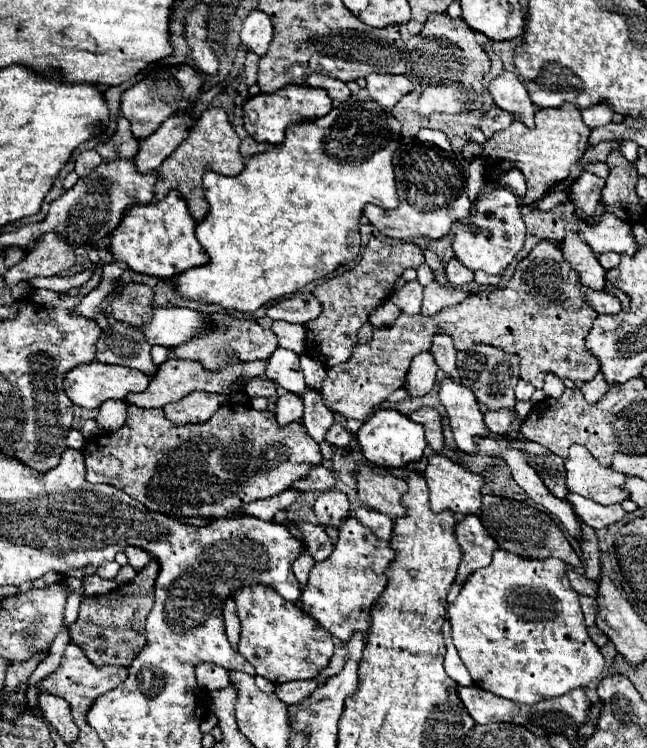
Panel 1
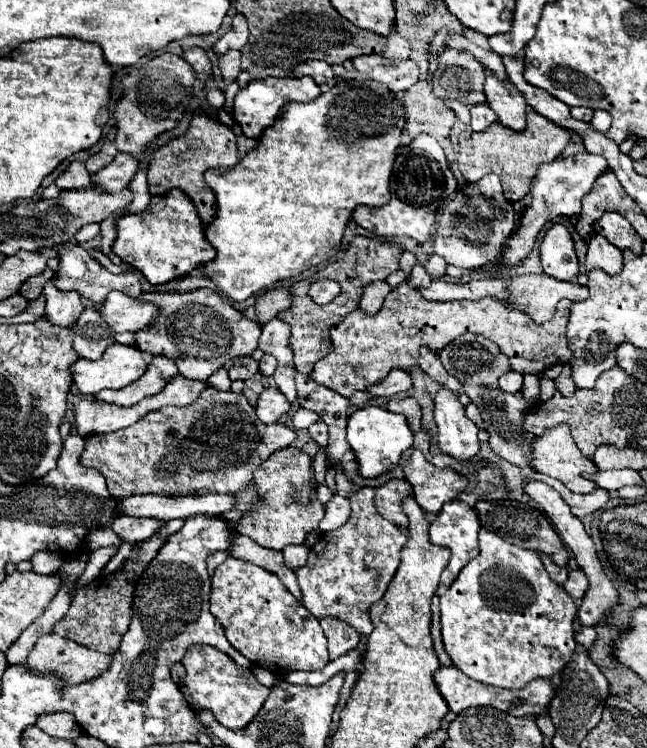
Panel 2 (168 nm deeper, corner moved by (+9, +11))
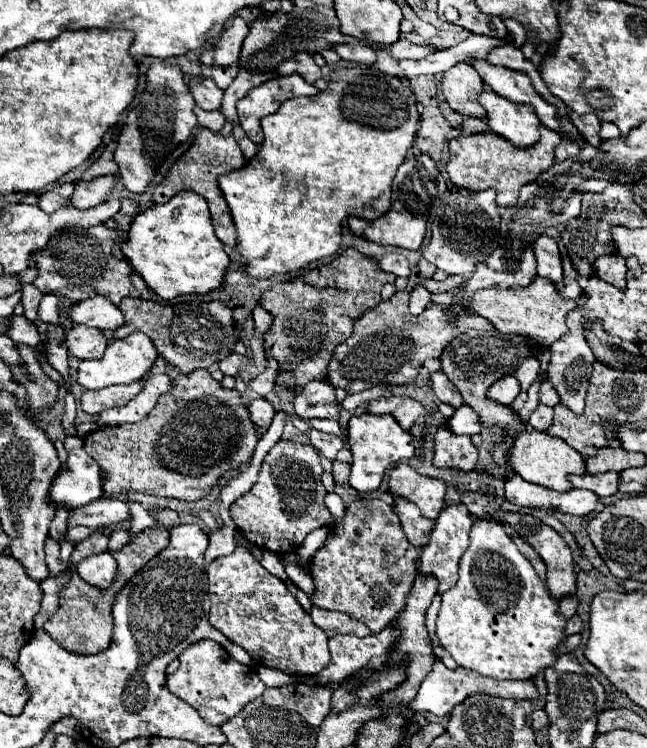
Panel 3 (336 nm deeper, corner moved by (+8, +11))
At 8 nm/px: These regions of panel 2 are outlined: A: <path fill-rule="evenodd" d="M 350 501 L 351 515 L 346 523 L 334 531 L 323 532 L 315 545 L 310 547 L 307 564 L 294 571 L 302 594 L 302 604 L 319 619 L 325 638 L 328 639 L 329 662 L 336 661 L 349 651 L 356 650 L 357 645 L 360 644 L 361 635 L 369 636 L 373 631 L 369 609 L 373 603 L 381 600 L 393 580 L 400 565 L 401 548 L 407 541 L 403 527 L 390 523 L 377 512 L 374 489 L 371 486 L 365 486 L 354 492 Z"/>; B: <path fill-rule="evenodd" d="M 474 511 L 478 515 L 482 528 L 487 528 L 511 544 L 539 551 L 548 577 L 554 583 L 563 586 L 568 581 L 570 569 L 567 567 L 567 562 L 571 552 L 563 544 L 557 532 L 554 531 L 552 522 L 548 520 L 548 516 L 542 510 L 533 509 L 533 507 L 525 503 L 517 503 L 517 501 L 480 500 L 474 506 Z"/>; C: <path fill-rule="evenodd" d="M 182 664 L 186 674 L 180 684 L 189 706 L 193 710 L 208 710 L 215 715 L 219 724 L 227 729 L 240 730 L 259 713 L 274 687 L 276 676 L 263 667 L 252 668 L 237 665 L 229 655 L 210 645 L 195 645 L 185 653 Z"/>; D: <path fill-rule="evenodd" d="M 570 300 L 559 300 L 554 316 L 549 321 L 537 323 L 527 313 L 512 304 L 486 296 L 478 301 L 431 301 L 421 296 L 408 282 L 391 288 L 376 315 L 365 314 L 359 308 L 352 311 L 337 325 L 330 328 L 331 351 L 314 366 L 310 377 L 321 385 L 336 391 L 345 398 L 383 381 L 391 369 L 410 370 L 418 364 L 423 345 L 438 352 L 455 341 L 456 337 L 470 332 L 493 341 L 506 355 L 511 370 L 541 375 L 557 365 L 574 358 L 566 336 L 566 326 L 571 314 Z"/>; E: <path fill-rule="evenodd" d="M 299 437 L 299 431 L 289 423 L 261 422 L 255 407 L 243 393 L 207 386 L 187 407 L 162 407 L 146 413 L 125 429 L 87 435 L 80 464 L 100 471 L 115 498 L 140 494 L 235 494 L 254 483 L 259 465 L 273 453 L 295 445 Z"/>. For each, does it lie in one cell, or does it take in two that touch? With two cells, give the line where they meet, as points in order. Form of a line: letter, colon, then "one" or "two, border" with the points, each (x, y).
A: two, border (319, 619), (323, 616), (339, 618), (361, 634)
B: two, border (541, 554), (547, 554), (557, 564), (566, 566)
C: two, border (252, 668), (251, 672), (254, 676), (262, 684), (271, 688)
D: one
E: one

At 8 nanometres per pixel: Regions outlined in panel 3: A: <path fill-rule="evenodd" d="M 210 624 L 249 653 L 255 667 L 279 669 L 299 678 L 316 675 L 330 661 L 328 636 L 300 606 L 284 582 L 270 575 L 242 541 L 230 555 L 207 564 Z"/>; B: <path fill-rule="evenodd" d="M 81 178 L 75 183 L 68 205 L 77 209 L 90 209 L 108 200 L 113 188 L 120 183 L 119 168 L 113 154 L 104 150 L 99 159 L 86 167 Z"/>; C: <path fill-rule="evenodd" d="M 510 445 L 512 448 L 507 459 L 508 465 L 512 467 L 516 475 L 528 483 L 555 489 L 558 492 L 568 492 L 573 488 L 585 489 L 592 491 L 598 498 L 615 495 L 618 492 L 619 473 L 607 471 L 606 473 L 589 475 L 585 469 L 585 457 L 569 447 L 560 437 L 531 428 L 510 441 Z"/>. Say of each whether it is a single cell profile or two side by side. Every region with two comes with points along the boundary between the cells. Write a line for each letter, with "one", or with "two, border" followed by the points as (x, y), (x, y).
A: one
B: two, border (118, 176), (103, 174), (91, 180), (82, 180)
C: two, border (586, 473), (571, 473), (567, 477), (567, 481), (573, 487)

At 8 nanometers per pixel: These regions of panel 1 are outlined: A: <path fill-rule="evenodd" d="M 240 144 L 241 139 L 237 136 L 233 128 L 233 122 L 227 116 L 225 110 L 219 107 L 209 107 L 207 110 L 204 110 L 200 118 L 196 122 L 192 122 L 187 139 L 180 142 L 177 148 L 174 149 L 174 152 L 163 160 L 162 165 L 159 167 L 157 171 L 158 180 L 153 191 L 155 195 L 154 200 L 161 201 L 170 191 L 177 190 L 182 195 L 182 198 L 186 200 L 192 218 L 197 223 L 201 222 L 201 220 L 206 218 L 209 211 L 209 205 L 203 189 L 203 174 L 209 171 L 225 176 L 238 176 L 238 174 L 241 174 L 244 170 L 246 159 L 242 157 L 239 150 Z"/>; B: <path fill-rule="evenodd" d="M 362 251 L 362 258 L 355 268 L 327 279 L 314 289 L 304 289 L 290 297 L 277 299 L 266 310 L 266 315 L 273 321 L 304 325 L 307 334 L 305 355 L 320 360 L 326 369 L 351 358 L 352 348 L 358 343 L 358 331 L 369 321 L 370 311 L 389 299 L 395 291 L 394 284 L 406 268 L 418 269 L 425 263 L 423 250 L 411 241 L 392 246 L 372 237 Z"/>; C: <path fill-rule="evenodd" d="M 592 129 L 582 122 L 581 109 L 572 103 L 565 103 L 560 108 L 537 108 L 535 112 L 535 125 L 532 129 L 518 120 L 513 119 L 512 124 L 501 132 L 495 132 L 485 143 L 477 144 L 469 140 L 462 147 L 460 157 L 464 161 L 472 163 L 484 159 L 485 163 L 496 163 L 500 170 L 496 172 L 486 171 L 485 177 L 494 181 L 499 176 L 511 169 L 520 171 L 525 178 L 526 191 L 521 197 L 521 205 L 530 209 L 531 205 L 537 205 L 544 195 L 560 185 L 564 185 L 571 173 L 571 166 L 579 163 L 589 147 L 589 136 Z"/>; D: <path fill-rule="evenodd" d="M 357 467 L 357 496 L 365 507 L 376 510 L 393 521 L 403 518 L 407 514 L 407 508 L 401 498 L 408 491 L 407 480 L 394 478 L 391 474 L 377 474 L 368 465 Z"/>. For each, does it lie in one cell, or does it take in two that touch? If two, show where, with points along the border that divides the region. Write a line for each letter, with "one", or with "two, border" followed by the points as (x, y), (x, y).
A: one
B: two, border (310, 289), (310, 292), (319, 302), (321, 310), (315, 317), (303, 324)
C: one
D: one

